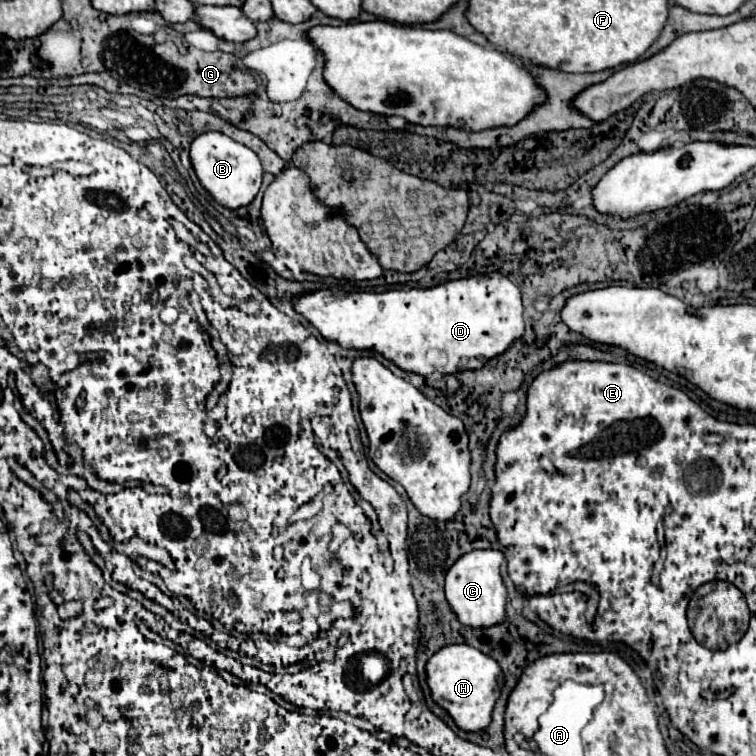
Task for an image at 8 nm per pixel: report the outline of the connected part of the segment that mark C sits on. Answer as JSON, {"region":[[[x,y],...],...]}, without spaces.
{"region":[[[471,550],[461,556],[445,574],[445,598],[463,626],[487,628],[505,620],[507,590],[501,580],[505,556],[499,550]]]}

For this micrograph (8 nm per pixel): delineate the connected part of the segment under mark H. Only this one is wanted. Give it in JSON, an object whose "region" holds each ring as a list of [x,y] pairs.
{"region":[[[451,644],[437,650],[425,664],[427,686],[431,690],[431,700],[441,706],[453,722],[465,732],[477,732],[489,726],[491,710],[501,690],[501,670],[497,662],[477,648],[467,644]]]}

